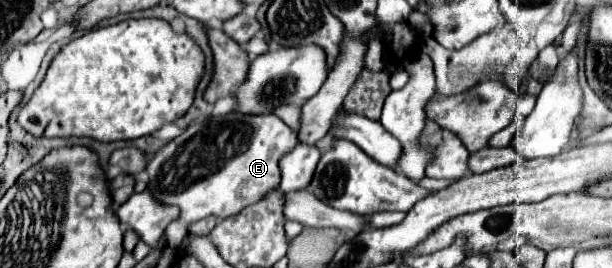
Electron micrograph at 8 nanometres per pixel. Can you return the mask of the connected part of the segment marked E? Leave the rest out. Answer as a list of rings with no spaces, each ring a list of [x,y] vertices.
[[[229,113],[189,125],[183,135],[167,143],[147,165],[147,189],[161,203],[177,205],[181,209],[181,217],[165,231],[169,247],[179,247],[183,243],[189,223],[209,215],[217,215],[219,219],[237,215],[247,205],[265,197],[267,191],[279,187],[279,157],[297,143],[297,133],[273,113]]]

